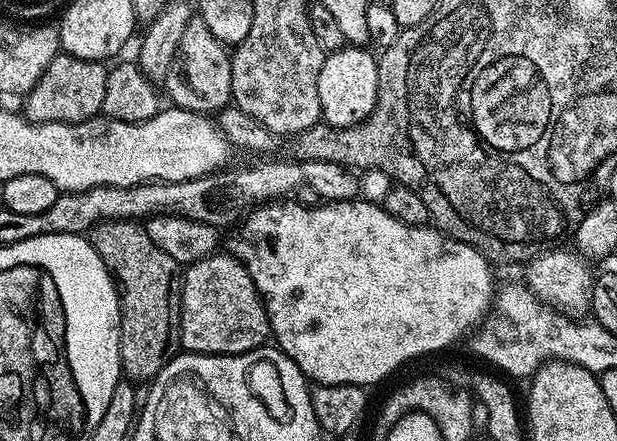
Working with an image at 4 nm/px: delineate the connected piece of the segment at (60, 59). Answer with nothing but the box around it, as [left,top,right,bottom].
[24,54,109,124]

